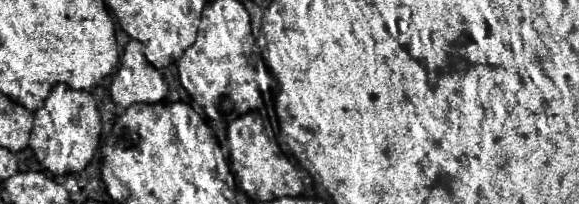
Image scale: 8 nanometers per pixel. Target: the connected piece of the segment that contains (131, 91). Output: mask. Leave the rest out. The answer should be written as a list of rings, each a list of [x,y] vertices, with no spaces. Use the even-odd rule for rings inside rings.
[[[132,41],[126,47],[122,67],[116,73],[110,93],[122,107],[132,103],[158,103],[166,97],[166,83],[158,69],[146,61],[138,41]]]

